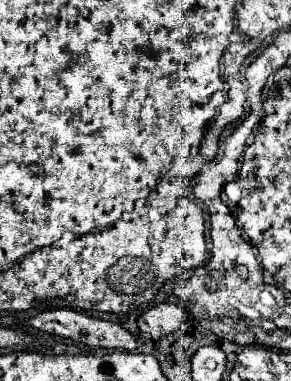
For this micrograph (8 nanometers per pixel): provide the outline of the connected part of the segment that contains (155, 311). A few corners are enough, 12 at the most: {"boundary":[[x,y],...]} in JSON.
{"boundary":[[160,303],[138,317],[140,331],[152,339],[178,331],[180,305]]}

